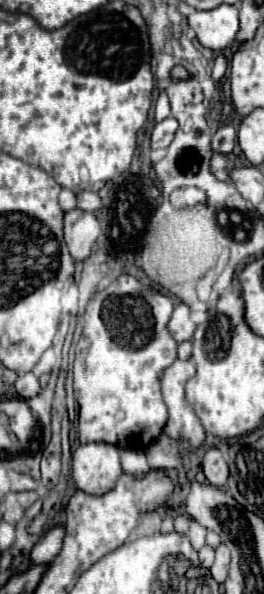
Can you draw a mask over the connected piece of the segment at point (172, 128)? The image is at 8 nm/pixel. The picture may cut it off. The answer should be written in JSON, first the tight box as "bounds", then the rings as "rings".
{"bounds":[151,117,177,149],"rings":[[[167,117],[165,121],[157,123],[153,133],[151,133],[151,149],[161,149],[167,147],[173,141],[173,135],[177,131],[177,121],[173,117]]]}

